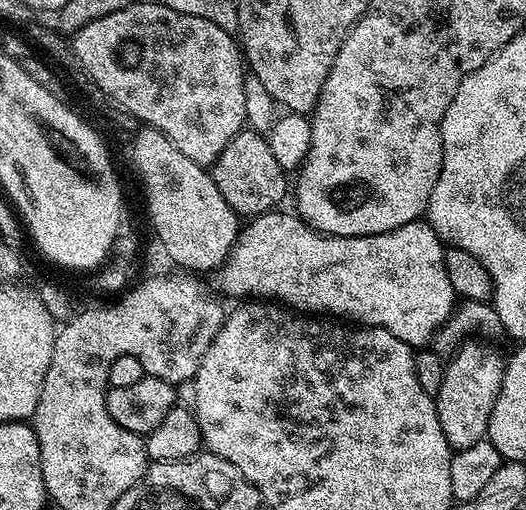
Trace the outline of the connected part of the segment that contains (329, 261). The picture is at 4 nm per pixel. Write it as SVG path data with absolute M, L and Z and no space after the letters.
M273 209L265 211L263 215L257 215L249 218L247 222L241 226L240 233L236 237L236 243L232 247L232 252L226 258L222 266L215 272L214 278L216 283L228 295L233 295L236 301L248 301L253 297L259 297L264 301L275 301L280 305L287 305L289 308L295 309L300 313L324 313L320 311L329 311L329 316L339 317L344 321L351 321L356 325L365 327L385 327L390 333L394 333L394 337L398 337L398 341L407 343L413 349L424 349L431 344L432 337L436 330L452 316L454 310L454 294L450 285L450 278L446 273L446 265L444 264L445 244L442 242L436 230L426 221L417 221L410 225L402 225L393 231L386 233L378 233L377 235L359 235L358 237L342 237L341 235L321 235L309 227L299 215L289 213L287 215L284 209Z

